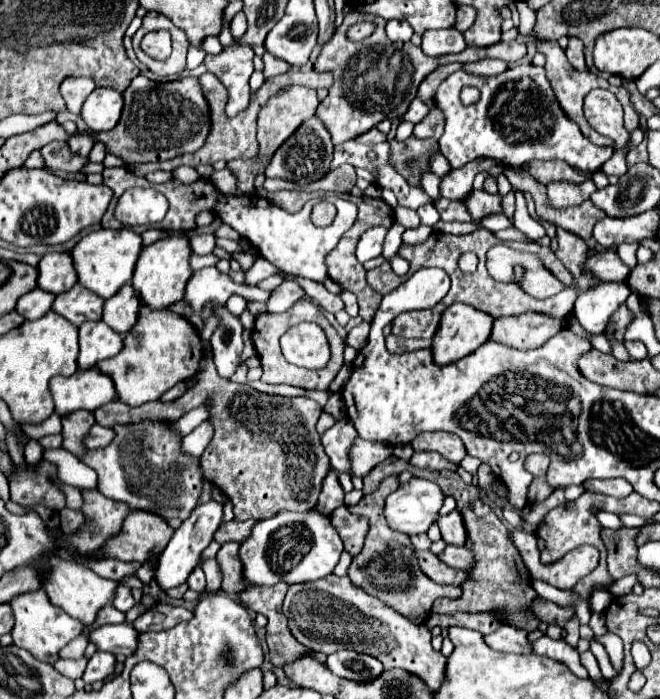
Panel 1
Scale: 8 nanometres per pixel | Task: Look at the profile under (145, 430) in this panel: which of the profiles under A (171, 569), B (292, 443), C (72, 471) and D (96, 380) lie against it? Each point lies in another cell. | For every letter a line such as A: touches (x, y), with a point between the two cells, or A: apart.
A: touches (190, 512)
B: touches (139, 422)
C: touches (91, 468)
D: apart

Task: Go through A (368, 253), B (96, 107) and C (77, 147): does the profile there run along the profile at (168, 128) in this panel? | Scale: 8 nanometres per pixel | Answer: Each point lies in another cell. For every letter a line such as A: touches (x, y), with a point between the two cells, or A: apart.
A: apart
B: touches (119, 116)
C: touches (90, 137)

